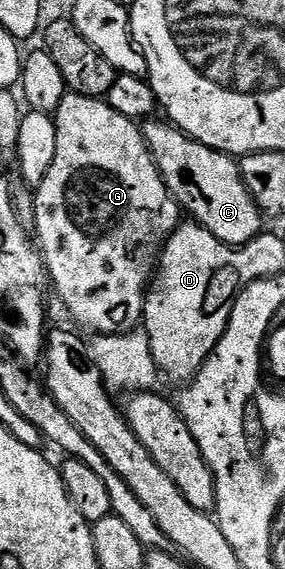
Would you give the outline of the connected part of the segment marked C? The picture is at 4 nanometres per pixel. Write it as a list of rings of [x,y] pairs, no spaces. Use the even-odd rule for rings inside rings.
[[[168,121],[153,122],[144,124],[145,144],[182,212],[192,222],[200,223],[212,235],[219,237],[219,241],[228,247],[240,249],[254,242],[261,231],[263,216],[243,181],[238,160],[224,151],[216,151],[190,139],[184,131],[178,131]]]

